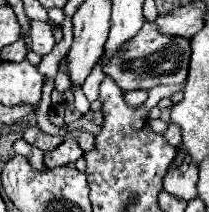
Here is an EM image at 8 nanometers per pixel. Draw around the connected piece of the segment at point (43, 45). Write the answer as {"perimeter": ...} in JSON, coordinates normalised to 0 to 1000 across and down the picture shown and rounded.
{"perimeter":[[[153,94],[144,104],[144,236],[163,236],[191,264],[239,255],[258,226],[258,170],[230,104]]]}

